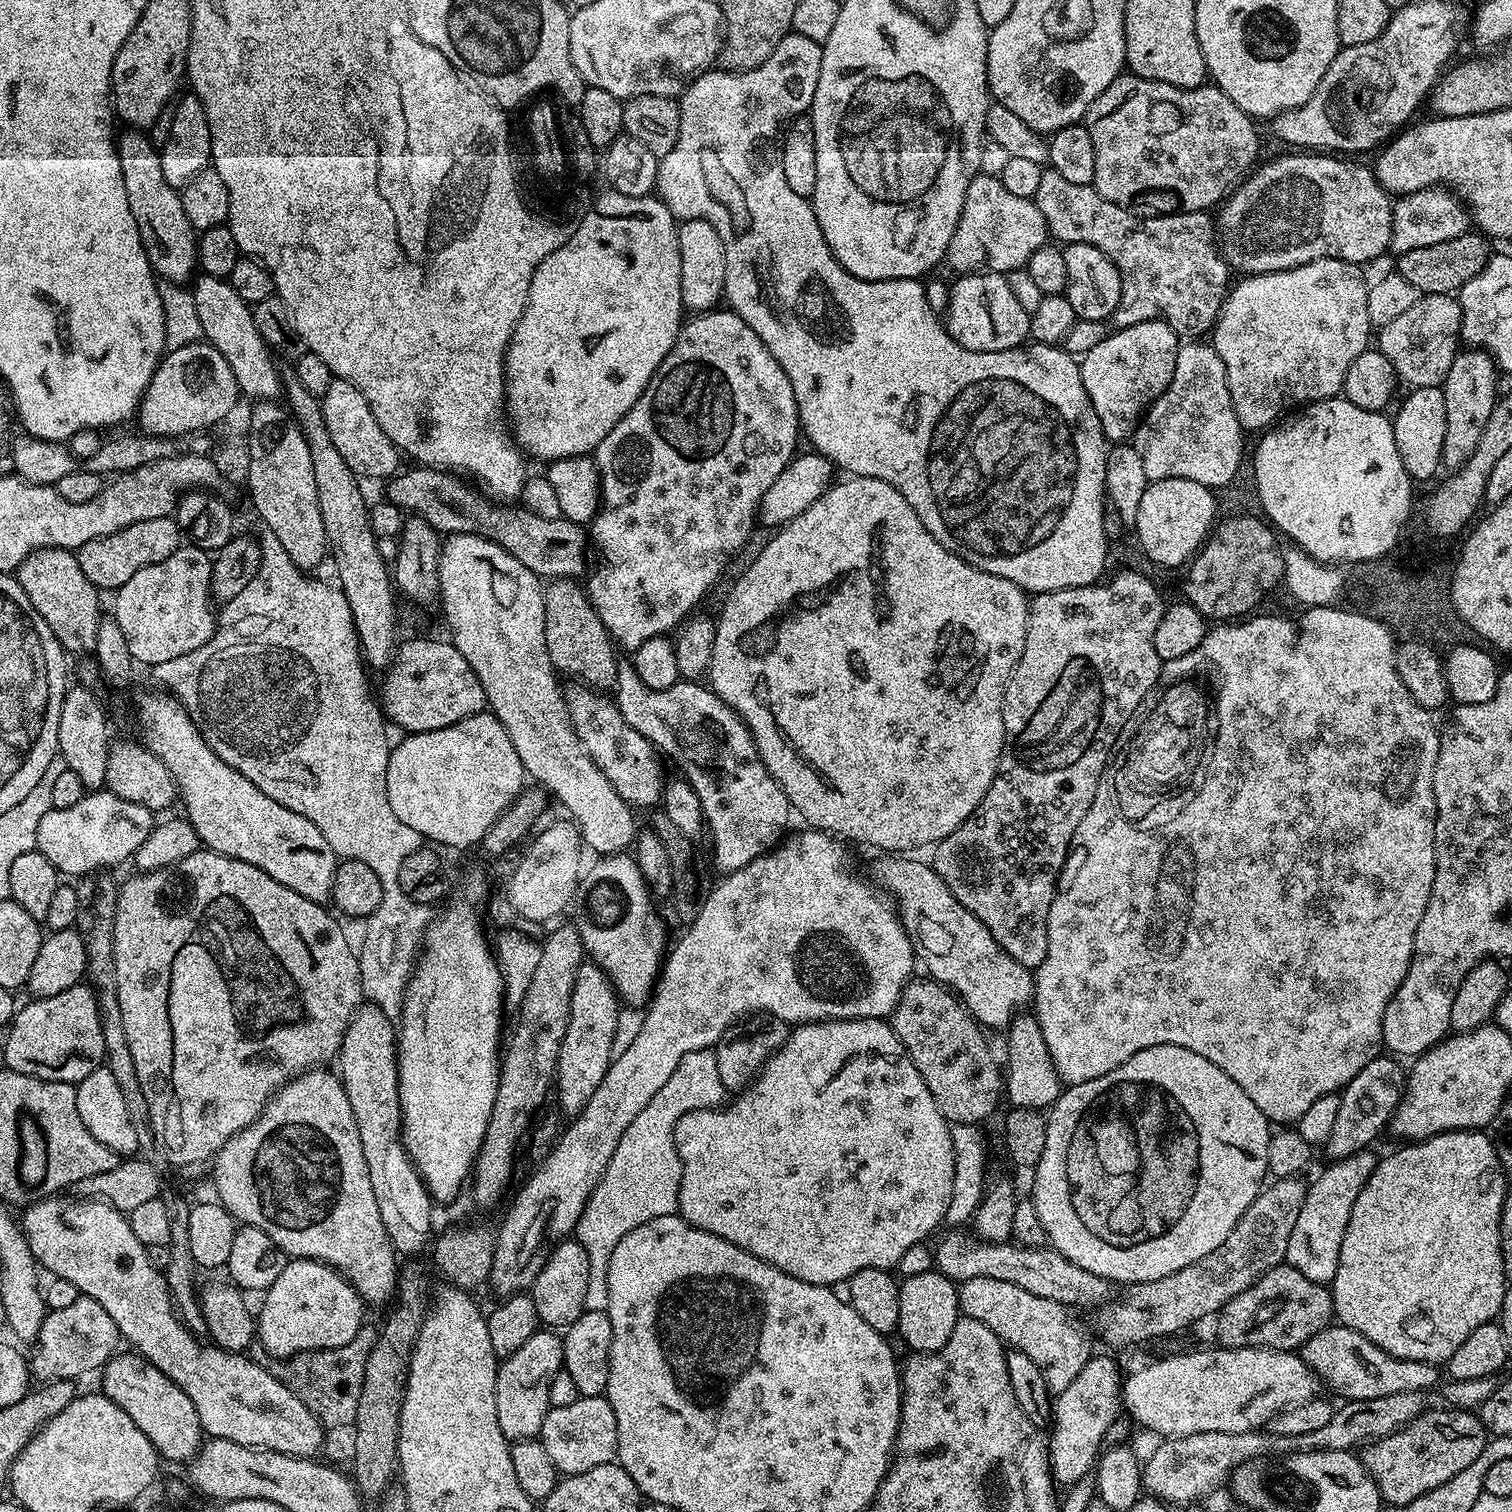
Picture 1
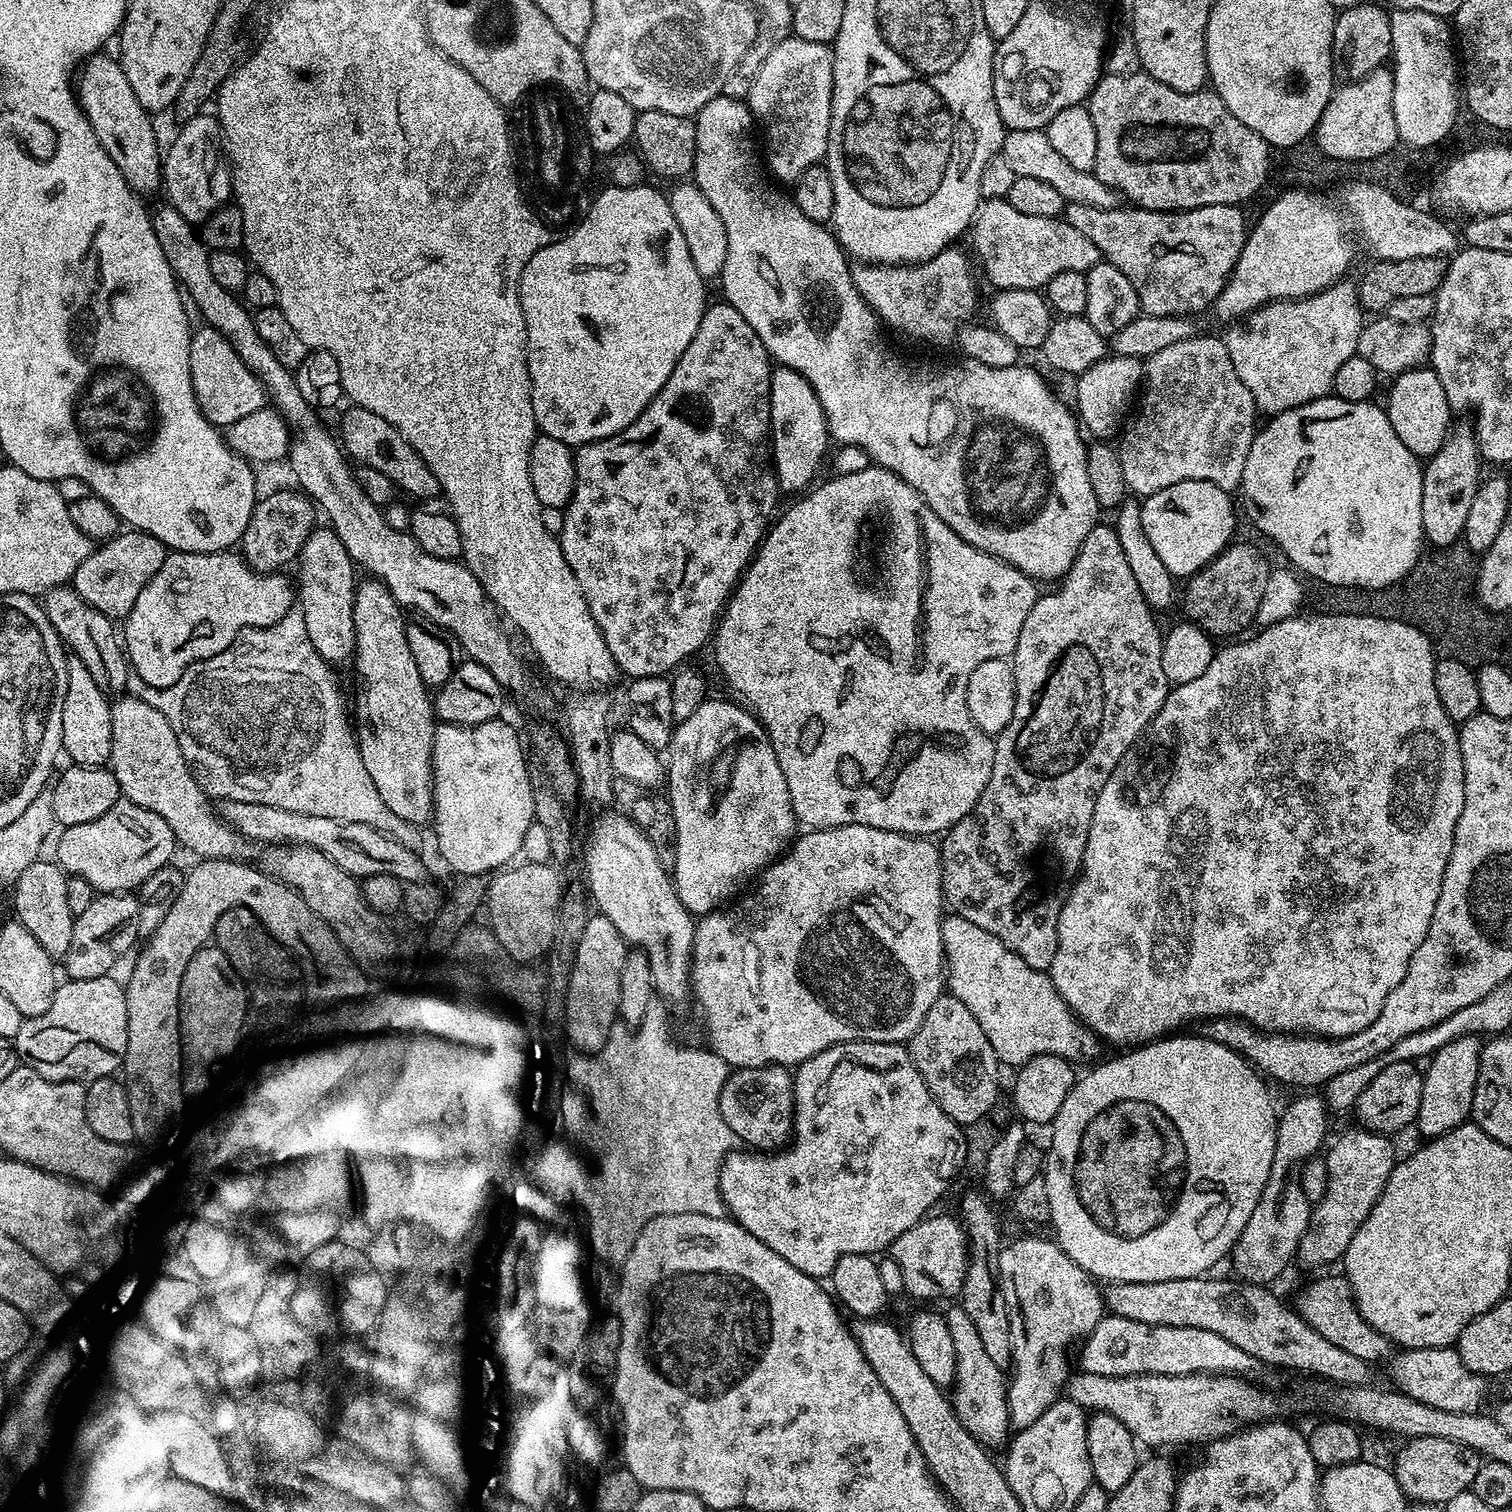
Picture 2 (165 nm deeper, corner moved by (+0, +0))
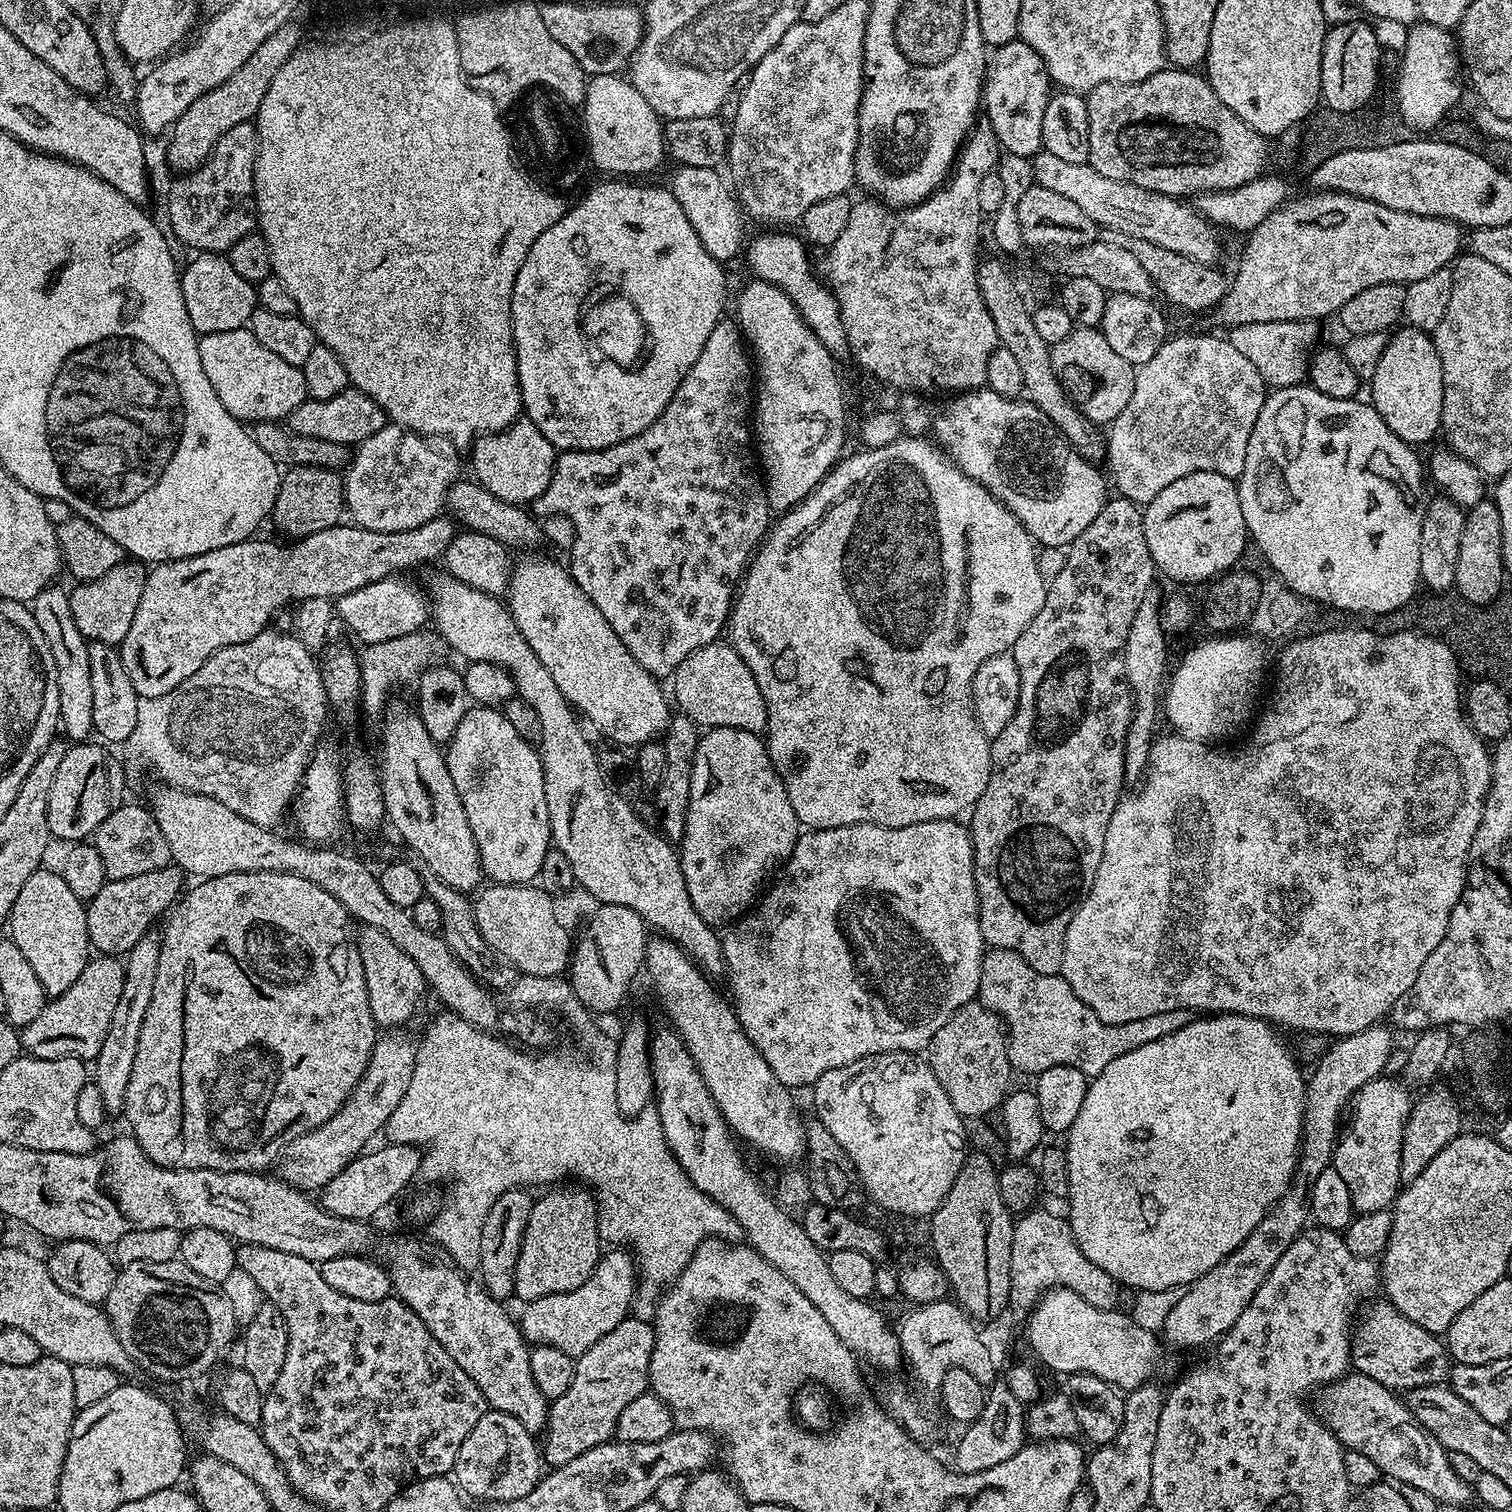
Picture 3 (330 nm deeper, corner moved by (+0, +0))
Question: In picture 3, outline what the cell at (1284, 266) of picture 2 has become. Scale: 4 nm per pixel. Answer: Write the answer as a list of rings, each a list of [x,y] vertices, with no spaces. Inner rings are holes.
[[[1323,190],[1309,191],[1309,196],[1304,196],[1301,200],[1289,199],[1280,205],[1275,212],[1271,212],[1264,221],[1258,225],[1253,232],[1247,233],[1244,244],[1244,253],[1240,256],[1240,265],[1236,268],[1236,277],[1231,277],[1228,290],[1225,292],[1220,303],[1214,309],[1216,320],[1220,324],[1225,324],[1225,329],[1231,330],[1238,326],[1246,326],[1254,322],[1290,322],[1291,320],[1314,320],[1323,321],[1323,316],[1335,317],[1354,294],[1366,290],[1370,286],[1382,286],[1383,284],[1403,284],[1405,286],[1418,282],[1418,278],[1426,278],[1438,269],[1447,267],[1453,263],[1461,253],[1464,244],[1464,232],[1461,225],[1448,219],[1438,219],[1433,216],[1419,216],[1410,214],[1402,210],[1390,210],[1373,200],[1351,196],[1345,192],[1325,192]]]

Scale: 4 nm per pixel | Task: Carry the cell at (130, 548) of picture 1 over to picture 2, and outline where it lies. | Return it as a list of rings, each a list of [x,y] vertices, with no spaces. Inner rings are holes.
[[[124,530],[103,541],[99,546],[93,547],[90,558],[78,566],[78,570],[72,575],[70,587],[94,610],[106,614],[113,622],[123,621],[124,617],[134,610],[134,602],[138,594],[158,574],[162,562],[168,557],[169,549],[164,547],[158,538],[154,538],[145,532]]]

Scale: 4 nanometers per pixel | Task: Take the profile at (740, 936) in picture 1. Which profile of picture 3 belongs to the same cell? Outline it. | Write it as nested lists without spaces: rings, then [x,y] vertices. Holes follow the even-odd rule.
[[[956,818],[931,820],[901,828],[847,824],[805,831],[796,839],[791,856],[784,861],[779,873],[780,881],[772,889],[769,887],[759,903],[723,933],[726,981],[732,987],[730,1000],[736,1009],[738,1022],[750,1042],[754,1042],[758,1054],[766,1058],[766,1066],[774,1070],[778,1082],[782,1082],[789,1090],[804,1088],[807,1084],[808,1087],[815,1085],[816,1080],[826,1074],[826,1070],[850,1066],[850,1062],[858,1062],[858,1058],[883,1052],[919,1053],[927,1049],[934,1034],[938,1034],[938,1030],[950,1022],[959,1008],[977,999],[986,945],[982,938],[978,890],[974,880],[972,833],[965,825],[963,828],[960,822]]]

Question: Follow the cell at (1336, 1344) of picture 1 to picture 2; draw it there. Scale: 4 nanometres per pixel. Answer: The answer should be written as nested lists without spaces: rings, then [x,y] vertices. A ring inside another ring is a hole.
[[[1455,1347],[1410,1348],[1397,1353],[1387,1365],[1388,1372],[1396,1383],[1393,1384],[1395,1391],[1404,1392],[1426,1406],[1434,1406],[1434,1410],[1479,1413],[1483,1409],[1481,1407],[1488,1396],[1489,1381],[1466,1367]]]

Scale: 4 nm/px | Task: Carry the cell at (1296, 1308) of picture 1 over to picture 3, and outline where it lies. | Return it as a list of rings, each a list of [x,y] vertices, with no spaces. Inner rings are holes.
[[[1368,1302],[1365,1303],[1368,1305],[1363,1305],[1354,1324],[1351,1367],[1359,1375],[1374,1378],[1374,1382],[1391,1388],[1397,1394],[1406,1394],[1410,1390],[1431,1384],[1444,1384],[1450,1376],[1450,1357],[1445,1341],[1435,1332],[1422,1330],[1422,1326],[1418,1326],[1418,1322],[1410,1322],[1410,1318],[1403,1316],[1393,1304],[1372,1303],[1376,1302]]]

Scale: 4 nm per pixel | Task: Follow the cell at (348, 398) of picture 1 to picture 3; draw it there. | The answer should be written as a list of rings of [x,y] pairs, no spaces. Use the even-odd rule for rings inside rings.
[[[457,479],[456,483],[450,486],[446,501],[447,511],[459,525],[469,532],[486,534],[509,550],[517,548],[520,554],[539,549],[536,547],[545,543],[541,521],[535,515],[529,514],[521,505],[507,504],[494,498],[494,494],[490,494],[490,490],[486,490],[482,485],[476,483],[475,479],[464,479]]]

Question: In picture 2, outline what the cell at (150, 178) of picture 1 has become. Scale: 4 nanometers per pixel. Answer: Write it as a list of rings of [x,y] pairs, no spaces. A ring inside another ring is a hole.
[[[97,54],[89,56],[78,69],[78,83],[75,85],[80,108],[86,114],[98,142],[114,158],[122,178],[137,194],[159,193],[162,188],[162,144],[156,141],[153,117],[134,98],[134,89],[122,74],[122,66],[115,55]]]

